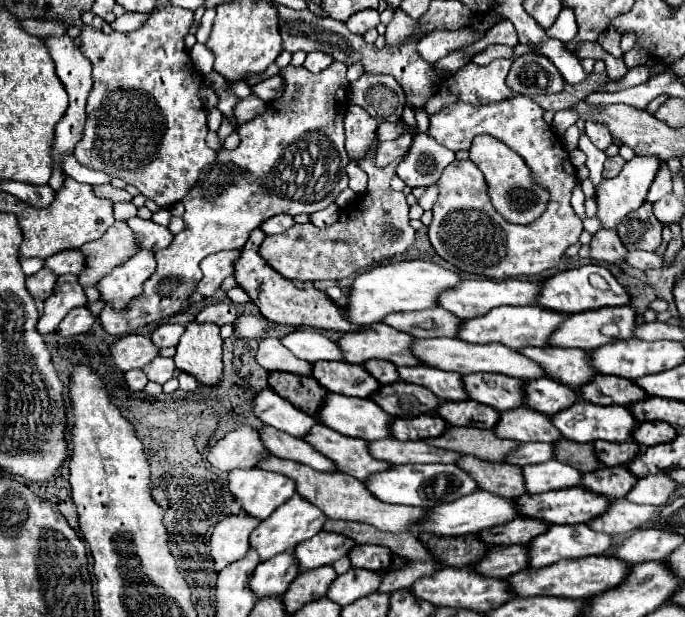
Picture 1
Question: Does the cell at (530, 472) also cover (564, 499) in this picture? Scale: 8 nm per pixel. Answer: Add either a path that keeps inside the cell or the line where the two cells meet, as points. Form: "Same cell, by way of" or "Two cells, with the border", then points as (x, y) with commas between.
Two cells, with the border (526, 493), (530, 495), (542, 494), (550, 491), (557, 491), (581, 485)

